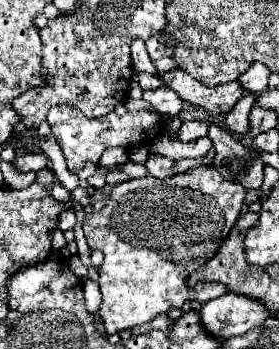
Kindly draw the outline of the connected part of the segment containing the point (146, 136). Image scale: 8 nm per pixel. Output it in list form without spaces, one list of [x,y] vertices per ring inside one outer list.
[[[56,105],[48,113],[48,123],[52,127],[52,133],[56,135],[60,147],[62,147],[62,153],[68,163],[68,171],[74,175],[78,175],[78,171],[86,165],[86,161],[98,163],[100,155],[108,147],[132,149],[138,145],[152,143],[162,129],[162,121],[164,121],[164,115],[158,111],[146,111],[146,109],[128,111],[124,105],[114,107],[114,111],[110,111],[104,117],[98,117],[98,119],[88,119],[78,109],[68,107],[68,105]]]

